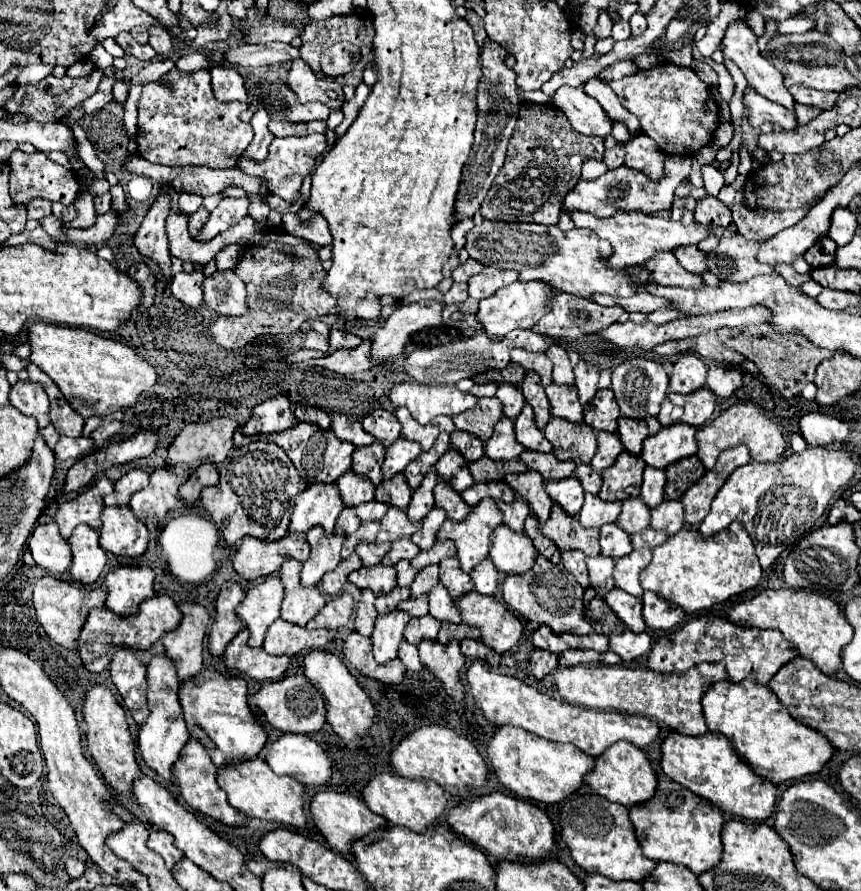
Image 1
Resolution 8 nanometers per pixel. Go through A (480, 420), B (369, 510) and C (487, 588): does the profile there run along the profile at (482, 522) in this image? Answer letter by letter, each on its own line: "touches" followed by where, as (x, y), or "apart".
A: apart
B: apart
C: touches (478, 563)

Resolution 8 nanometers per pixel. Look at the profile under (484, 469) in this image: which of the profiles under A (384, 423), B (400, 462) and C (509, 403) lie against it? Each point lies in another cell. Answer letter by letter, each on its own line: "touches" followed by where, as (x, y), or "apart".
A: apart
B: apart
C: apart

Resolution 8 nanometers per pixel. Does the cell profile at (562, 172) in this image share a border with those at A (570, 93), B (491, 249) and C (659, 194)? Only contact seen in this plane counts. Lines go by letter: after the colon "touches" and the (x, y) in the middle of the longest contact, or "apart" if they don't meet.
A: touches (571, 124)
B: touches (520, 221)
C: touches (567, 193)

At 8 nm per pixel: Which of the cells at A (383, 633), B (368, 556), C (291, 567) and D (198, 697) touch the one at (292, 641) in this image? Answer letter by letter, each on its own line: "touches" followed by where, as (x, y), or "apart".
A: apart
B: apart
C: touches (291, 622)
D: apart

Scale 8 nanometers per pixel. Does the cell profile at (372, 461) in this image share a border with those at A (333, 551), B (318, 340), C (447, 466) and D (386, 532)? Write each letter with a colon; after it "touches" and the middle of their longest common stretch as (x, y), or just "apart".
A: apart
B: apart
C: apart
D: apart

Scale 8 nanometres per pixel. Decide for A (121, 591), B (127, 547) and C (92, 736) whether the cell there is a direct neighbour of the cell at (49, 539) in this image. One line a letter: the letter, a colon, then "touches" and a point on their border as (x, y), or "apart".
A: apart
B: apart
C: apart

